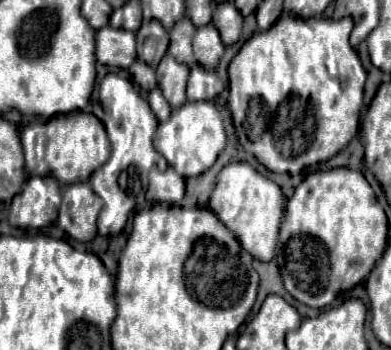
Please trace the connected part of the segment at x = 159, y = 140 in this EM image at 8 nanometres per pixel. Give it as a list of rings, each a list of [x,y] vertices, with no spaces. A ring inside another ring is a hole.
[[[213,101],[185,103],[179,111],[171,113],[167,123],[161,123],[155,133],[155,149],[167,159],[167,163],[185,179],[205,173],[225,149],[223,119]]]

